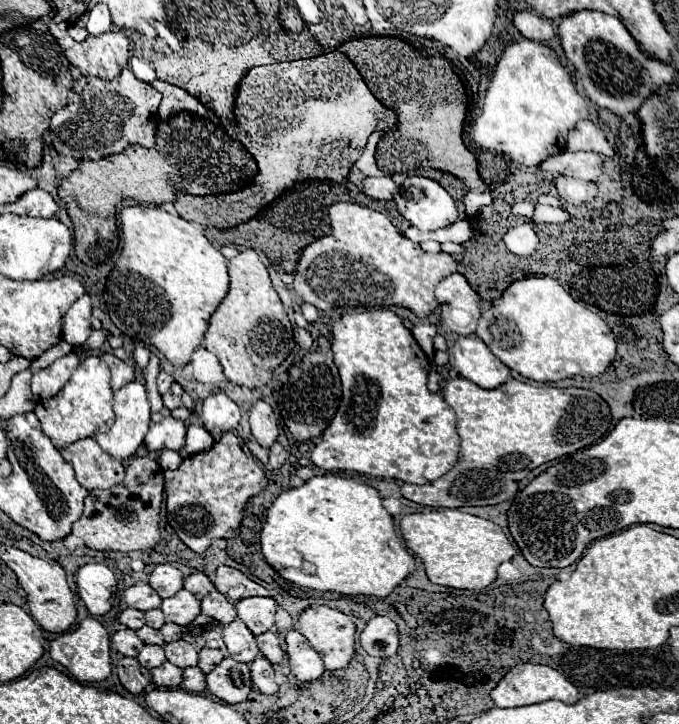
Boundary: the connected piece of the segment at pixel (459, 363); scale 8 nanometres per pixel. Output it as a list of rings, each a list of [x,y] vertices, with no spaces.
[[[459,336],[451,356],[453,368],[481,388],[497,388],[511,376],[511,370],[477,336]]]

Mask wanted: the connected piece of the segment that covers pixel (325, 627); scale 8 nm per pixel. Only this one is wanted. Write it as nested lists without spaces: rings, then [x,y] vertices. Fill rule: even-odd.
[[[311,606],[299,616],[297,630],[321,654],[327,670],[347,668],[355,654],[355,624],[347,614],[329,606]]]

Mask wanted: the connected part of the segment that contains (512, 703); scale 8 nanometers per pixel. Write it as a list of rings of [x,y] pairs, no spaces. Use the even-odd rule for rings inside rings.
[[[519,664],[505,674],[505,678],[491,692],[491,698],[493,698],[495,706],[499,706],[499,708],[517,708],[517,706],[541,704],[541,702],[547,702],[547,700],[559,700],[559,702],[565,702],[565,704],[573,704],[573,702],[579,700],[579,692],[563,674],[559,674],[551,666]]]

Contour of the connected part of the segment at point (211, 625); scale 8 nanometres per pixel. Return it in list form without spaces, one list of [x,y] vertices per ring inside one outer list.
[[[199,614],[191,624],[181,628],[183,640],[189,642],[197,652],[203,648],[219,648],[227,654],[227,648],[223,644],[223,624],[213,620],[207,614]]]

